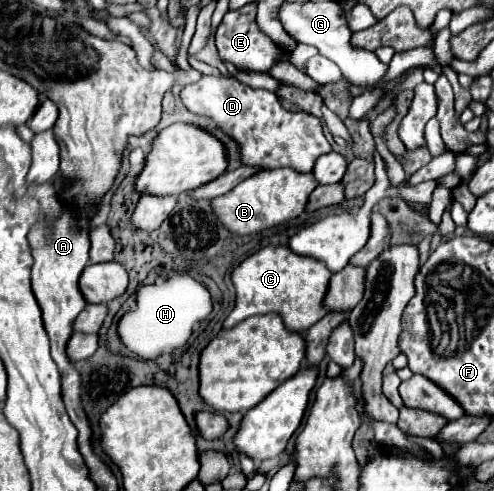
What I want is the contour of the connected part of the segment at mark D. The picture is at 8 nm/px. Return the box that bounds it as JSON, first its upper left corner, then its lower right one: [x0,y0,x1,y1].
[180,75,332,173]

